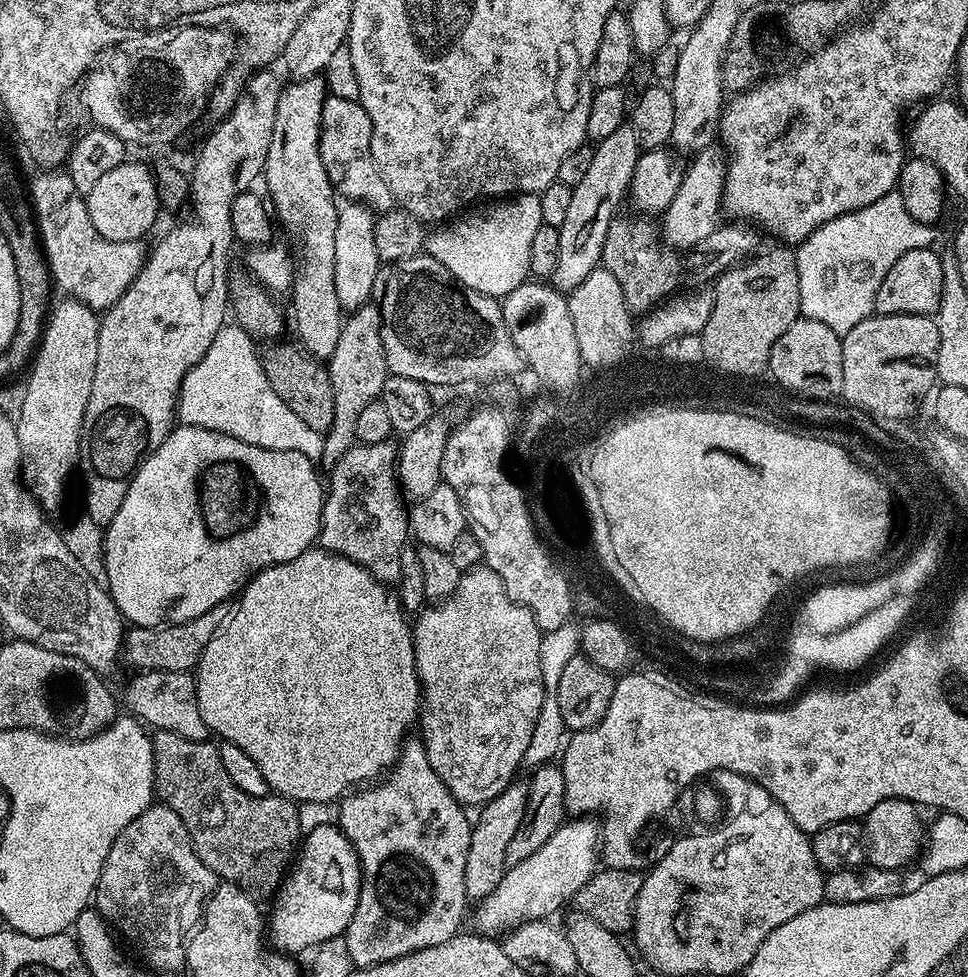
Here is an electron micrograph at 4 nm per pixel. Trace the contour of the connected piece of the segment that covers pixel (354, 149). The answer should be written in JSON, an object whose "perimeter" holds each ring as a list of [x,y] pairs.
{"perimeter":[[[325,95],[320,123],[322,166],[326,168],[330,182],[341,197],[348,196],[344,198],[363,204],[373,213],[383,214],[393,211],[394,201],[386,182],[382,182],[382,174],[378,174],[378,166],[374,166],[370,150],[371,137],[370,114],[366,114],[359,99],[347,100],[344,96]]]}

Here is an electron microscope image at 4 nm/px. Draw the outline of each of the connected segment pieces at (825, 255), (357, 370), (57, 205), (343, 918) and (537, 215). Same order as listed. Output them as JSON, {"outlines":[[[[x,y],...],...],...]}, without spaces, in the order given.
{"outlines":[[[[899,191],[887,192],[878,202],[826,222],[795,249],[798,262],[800,314],[805,320],[822,322],[841,334],[873,315],[878,286],[890,266],[906,250],[932,248],[933,225],[910,218]]],[[[375,303],[363,304],[345,319],[338,334],[338,346],[334,346],[334,354],[328,357],[326,367],[334,390],[334,422],[323,433],[324,449],[320,460],[331,466],[357,443],[358,417],[370,402],[381,399],[383,383],[389,375],[380,333],[380,309]]],[[[48,170],[30,188],[30,204],[52,271],[55,287],[71,299],[80,300],[93,310],[107,310],[134,282],[146,259],[146,248],[139,240],[110,242],[94,230],[90,222],[87,199],[76,189],[74,182],[63,171]]],[[[331,822],[320,825],[317,829],[308,830],[303,837],[298,856],[299,859],[287,873],[286,879],[281,883],[274,897],[276,905],[272,908],[272,920],[270,916],[271,939],[273,936],[276,939],[275,947],[288,954],[296,954],[292,952],[300,952],[308,947],[311,949],[330,938],[343,936],[348,931],[348,923],[358,906],[360,897],[360,859],[356,857],[352,843],[335,823]]],[[[516,194],[485,204],[488,204],[485,208],[473,207],[441,223],[437,232],[429,231],[426,252],[442,262],[442,266],[446,266],[454,278],[470,286],[470,290],[503,298],[529,279],[530,245],[538,226],[544,223],[542,206],[536,194]]]]}

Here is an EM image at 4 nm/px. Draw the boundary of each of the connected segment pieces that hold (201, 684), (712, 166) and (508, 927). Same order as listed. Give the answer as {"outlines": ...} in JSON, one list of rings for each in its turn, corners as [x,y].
{"outlines":[[[[319,546],[298,554],[296,558],[256,573],[239,593],[240,605],[236,613],[228,620],[228,625],[221,627],[214,638],[202,650],[200,663],[194,669],[196,678],[196,705],[200,711],[200,720],[221,741],[229,740],[234,746],[246,750],[254,762],[258,762],[258,770],[262,770],[262,778],[266,778],[269,789],[277,796],[285,796],[293,802],[324,803],[331,805],[339,801],[353,786],[363,785],[377,779],[385,770],[391,769],[400,754],[400,746],[406,739],[408,727],[413,727],[420,710],[422,693],[420,677],[416,674],[416,651],[412,645],[413,629],[404,621],[405,613],[395,599],[388,597],[389,589],[377,581],[360,564],[337,556],[334,552],[326,552]]],[[[709,146],[691,157],[692,165],[683,169],[680,185],[678,186],[678,194],[674,194],[674,202],[670,202],[670,206],[662,214],[662,221],[664,220],[664,236],[662,232],[662,240],[669,249],[671,249],[670,247],[680,248],[679,250],[693,248],[698,242],[702,242],[702,238],[709,236],[718,226],[716,214],[720,214],[722,210],[724,195],[723,177],[726,170],[721,153],[719,151],[716,153],[714,149],[715,147]]],[[[588,818],[569,819],[546,846],[530,854],[530,858],[511,865],[496,889],[475,905],[475,931],[485,938],[500,938],[529,920],[552,918],[567,900],[569,903],[575,898],[598,868],[598,828],[592,822]]]]}

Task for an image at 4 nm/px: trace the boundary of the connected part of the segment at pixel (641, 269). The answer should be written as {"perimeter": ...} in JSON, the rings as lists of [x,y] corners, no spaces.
{"perimeter":[[[613,219],[610,230],[606,230],[600,263],[614,274],[618,286],[622,286],[622,298],[626,298],[631,311],[644,314],[675,293],[672,291],[676,288],[676,264],[670,257],[664,256],[665,249],[658,241],[657,233],[655,236],[644,224],[620,219]]]}

